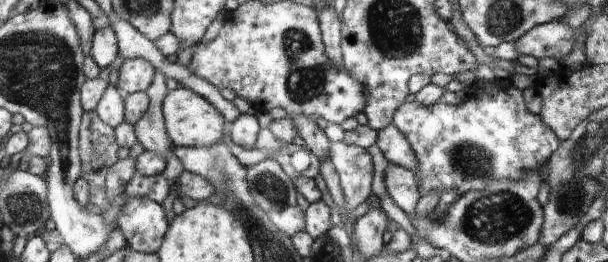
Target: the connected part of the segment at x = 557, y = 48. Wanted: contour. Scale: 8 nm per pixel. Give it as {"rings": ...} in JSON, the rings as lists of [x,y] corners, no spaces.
{"rings":[[[552,21],[534,26],[518,39],[521,55],[534,56],[536,59],[554,58],[561,61],[574,47],[576,35],[562,21]]]}

